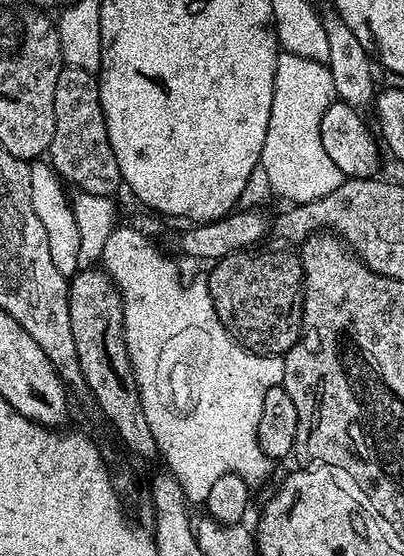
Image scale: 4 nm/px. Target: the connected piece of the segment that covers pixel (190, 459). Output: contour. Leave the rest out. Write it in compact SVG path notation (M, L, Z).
M119 225L112 232L112 236L108 236L108 241L104 243L102 262L104 263L105 273L113 279L118 291L121 292L125 320L125 346L128 348L129 362L132 364L133 374L136 376L140 400L144 404L144 416L148 416L150 421L152 436L158 445L158 453L163 459L166 457L168 461L174 462L173 473L180 476L182 489L187 492L193 492L193 490L205 492L210 490L212 484L216 484L216 480L225 474L240 476L244 479L247 486L257 488L269 476L270 466L272 466L272 459L263 452L258 443L260 407L264 405L264 392L268 392L268 388L273 386L282 385L282 377L284 376L282 358L265 354L254 354L252 351L246 350L238 342L235 342L234 337L226 331L224 324L216 316L216 308L212 304L210 289L206 287L205 281L190 282L185 286L182 283L182 274L178 271L177 264L164 251L157 250L154 247L153 240L150 238L153 237L147 236L143 231L135 230L133 225Z

